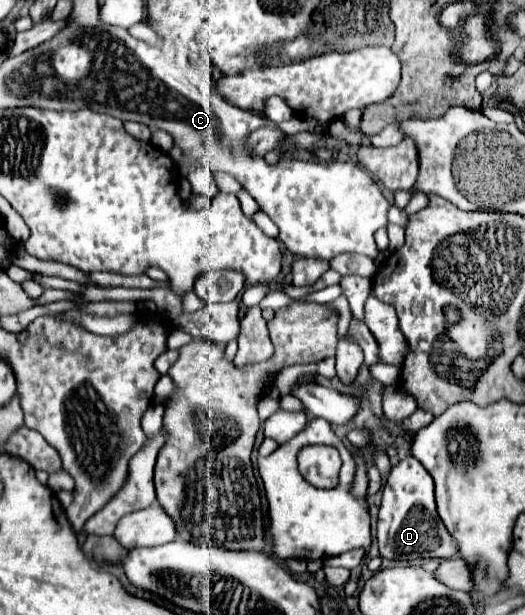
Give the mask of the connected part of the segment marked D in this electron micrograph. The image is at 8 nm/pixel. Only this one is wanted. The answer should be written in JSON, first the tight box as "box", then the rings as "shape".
{"box":[377,455,457,561],"shape":[[[413,455],[401,459],[389,473],[387,485],[383,489],[383,501],[379,507],[377,541],[383,559],[417,561],[427,557],[449,559],[457,555],[457,545],[449,537],[443,521],[435,511],[433,479]]]}

